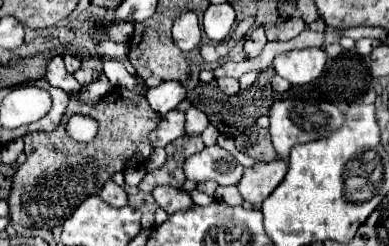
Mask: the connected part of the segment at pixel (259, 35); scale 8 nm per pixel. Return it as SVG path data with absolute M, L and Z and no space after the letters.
M257 27L247 39L245 39L245 53L247 53L247 59L253 59L261 53L261 49L265 47L267 39L265 39L265 31L263 27Z

